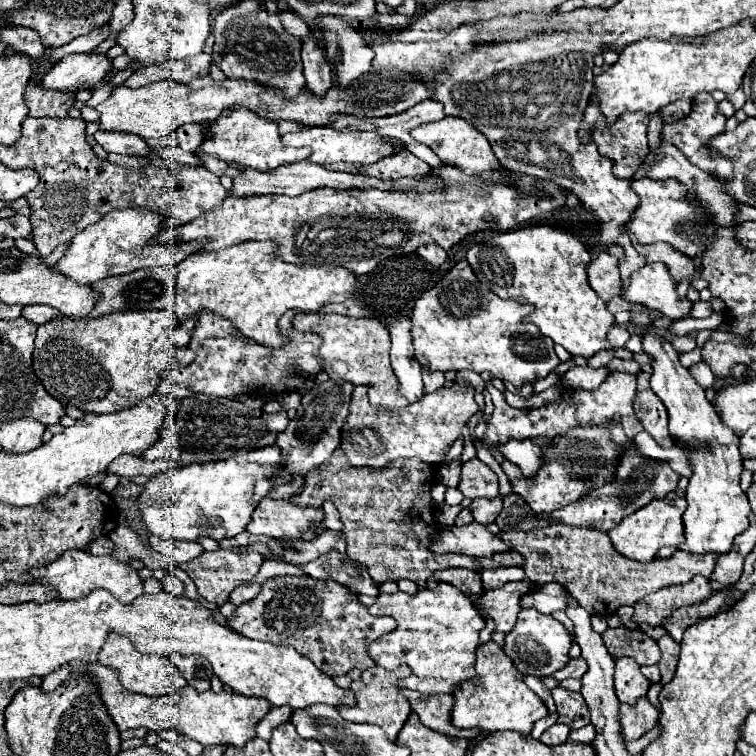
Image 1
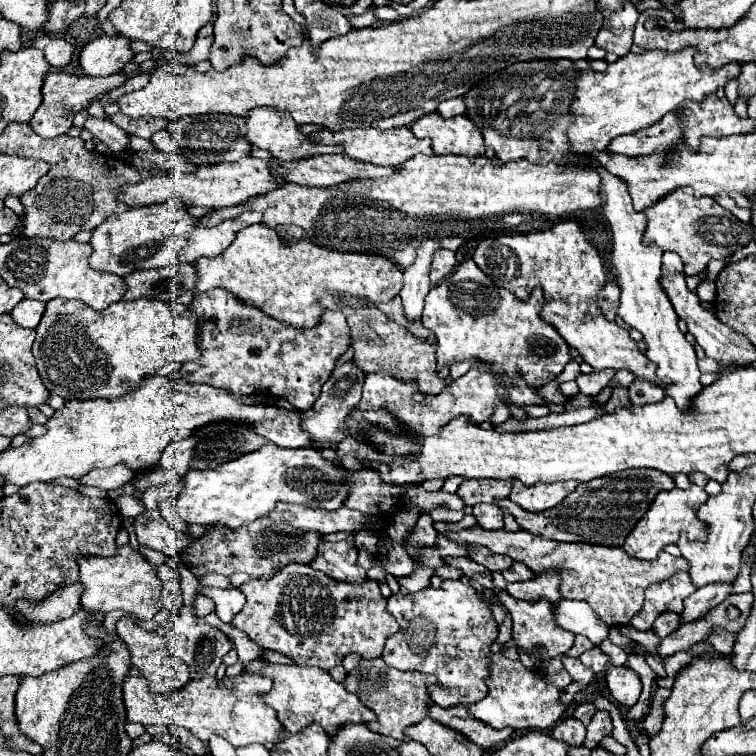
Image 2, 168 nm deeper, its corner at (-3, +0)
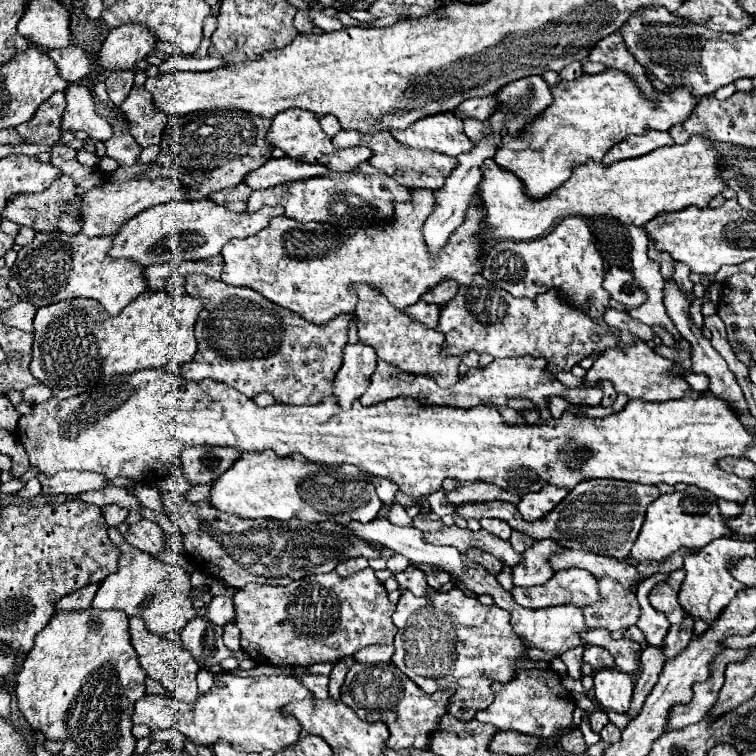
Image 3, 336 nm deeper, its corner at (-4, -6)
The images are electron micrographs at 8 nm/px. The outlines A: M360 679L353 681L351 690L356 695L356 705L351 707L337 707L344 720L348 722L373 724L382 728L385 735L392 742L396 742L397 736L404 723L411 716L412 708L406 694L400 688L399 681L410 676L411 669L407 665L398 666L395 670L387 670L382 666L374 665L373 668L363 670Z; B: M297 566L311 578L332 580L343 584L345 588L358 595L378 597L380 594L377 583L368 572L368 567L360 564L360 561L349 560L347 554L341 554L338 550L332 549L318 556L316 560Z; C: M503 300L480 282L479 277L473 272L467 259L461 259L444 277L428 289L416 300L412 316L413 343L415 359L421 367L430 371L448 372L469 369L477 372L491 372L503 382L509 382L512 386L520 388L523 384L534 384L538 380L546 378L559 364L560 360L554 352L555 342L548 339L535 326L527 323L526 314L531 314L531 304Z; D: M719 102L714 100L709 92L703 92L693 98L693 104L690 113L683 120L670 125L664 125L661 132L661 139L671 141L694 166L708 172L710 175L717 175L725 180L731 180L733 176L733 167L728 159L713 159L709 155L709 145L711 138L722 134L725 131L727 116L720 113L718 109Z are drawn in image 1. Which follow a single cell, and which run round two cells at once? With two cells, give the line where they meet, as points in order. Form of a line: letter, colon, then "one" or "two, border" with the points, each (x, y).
A: one
B: one
C: one
D: one

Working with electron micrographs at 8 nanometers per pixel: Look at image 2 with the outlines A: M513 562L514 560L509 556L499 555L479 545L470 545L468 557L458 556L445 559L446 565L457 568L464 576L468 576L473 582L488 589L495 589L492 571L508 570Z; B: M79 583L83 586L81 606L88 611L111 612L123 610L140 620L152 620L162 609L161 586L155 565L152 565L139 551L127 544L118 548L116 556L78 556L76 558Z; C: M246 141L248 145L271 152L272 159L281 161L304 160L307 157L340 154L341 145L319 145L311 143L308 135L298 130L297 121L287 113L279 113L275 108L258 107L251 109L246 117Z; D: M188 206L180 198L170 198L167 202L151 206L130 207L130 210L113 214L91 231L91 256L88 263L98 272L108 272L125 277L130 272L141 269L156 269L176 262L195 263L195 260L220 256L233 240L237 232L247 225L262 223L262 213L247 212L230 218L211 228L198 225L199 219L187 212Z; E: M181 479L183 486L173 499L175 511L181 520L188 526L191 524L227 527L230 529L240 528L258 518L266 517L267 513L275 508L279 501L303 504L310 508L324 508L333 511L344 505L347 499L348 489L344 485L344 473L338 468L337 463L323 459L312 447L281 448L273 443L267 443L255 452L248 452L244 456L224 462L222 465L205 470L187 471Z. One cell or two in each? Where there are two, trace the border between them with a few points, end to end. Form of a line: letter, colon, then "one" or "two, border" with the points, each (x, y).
A: two, border (468, 557), (481, 563), (491, 571)
B: one
C: one
D: one
E: one

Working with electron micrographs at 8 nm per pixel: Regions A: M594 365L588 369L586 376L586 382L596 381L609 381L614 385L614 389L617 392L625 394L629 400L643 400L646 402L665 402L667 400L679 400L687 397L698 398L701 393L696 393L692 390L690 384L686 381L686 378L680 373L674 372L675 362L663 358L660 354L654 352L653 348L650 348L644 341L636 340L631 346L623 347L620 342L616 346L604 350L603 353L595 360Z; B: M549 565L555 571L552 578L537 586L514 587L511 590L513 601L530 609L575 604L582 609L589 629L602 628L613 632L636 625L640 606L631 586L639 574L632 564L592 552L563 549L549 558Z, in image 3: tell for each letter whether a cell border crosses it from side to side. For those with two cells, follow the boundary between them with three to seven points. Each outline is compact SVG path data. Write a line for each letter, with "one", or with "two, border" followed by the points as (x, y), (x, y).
A: one
B: two, border (555, 571), (577, 566), (586, 569), (596, 578), (599, 595), (591, 605), (581, 608)

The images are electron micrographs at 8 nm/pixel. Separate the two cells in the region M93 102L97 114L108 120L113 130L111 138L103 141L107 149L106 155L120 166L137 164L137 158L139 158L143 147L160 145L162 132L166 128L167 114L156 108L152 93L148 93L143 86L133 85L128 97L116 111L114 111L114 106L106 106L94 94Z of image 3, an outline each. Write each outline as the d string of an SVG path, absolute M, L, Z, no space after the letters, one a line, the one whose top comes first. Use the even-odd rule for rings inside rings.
M133 85L119 110L124 113L129 130L140 146L160 145L167 114L156 108L152 93L148 93L143 86Z
M94 94L93 102L97 114L108 120L113 130L111 138L103 141L107 149L106 155L110 156L120 166L137 164L137 158L139 158L143 147L133 138L124 113L119 109L114 111L114 106L106 106Z

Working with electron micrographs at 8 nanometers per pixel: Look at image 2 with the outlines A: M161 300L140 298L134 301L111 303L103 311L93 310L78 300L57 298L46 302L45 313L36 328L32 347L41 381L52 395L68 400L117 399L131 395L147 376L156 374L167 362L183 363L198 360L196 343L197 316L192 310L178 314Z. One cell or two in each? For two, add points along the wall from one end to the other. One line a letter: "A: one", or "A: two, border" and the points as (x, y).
A: one

